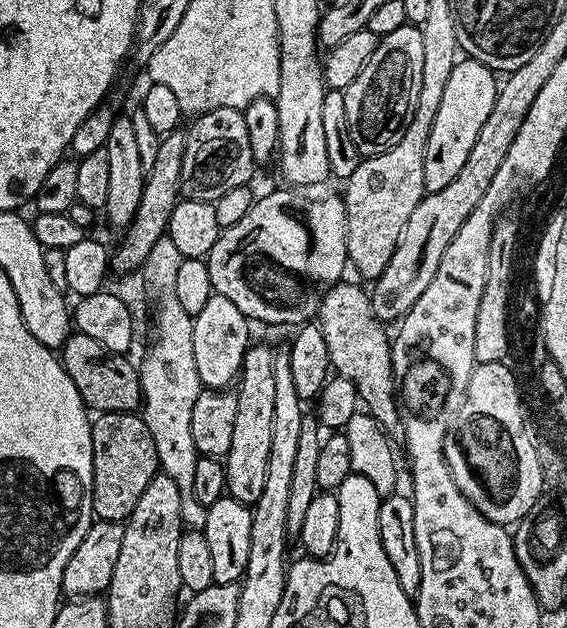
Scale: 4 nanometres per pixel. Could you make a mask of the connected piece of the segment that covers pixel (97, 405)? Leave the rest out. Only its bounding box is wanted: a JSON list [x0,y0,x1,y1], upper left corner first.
[61,333,143,413]

